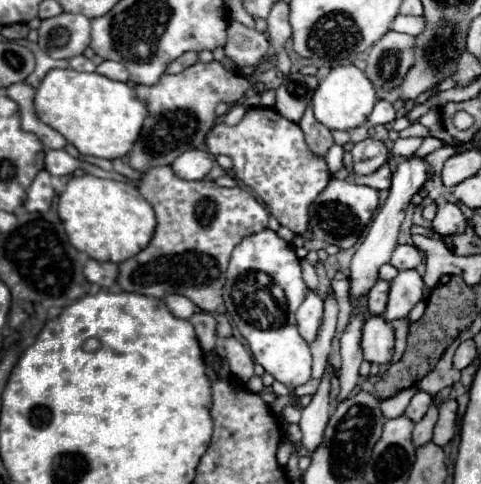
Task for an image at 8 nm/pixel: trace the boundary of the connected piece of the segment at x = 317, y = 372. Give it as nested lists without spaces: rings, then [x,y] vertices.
[[[330,293],[324,301],[324,321],[322,321],[322,327],[318,331],[318,337],[314,343],[310,343],[310,351],[312,351],[312,377],[308,383],[300,385],[294,389],[294,393],[298,397],[302,395],[314,395],[318,391],[318,385],[320,385],[320,379],[324,375],[324,369],[326,369],[326,363],[328,363],[328,355],[330,355],[330,343],[332,343],[332,337],[334,337],[334,329],[336,329],[336,315],[338,315],[338,305],[334,301],[334,295]]]

